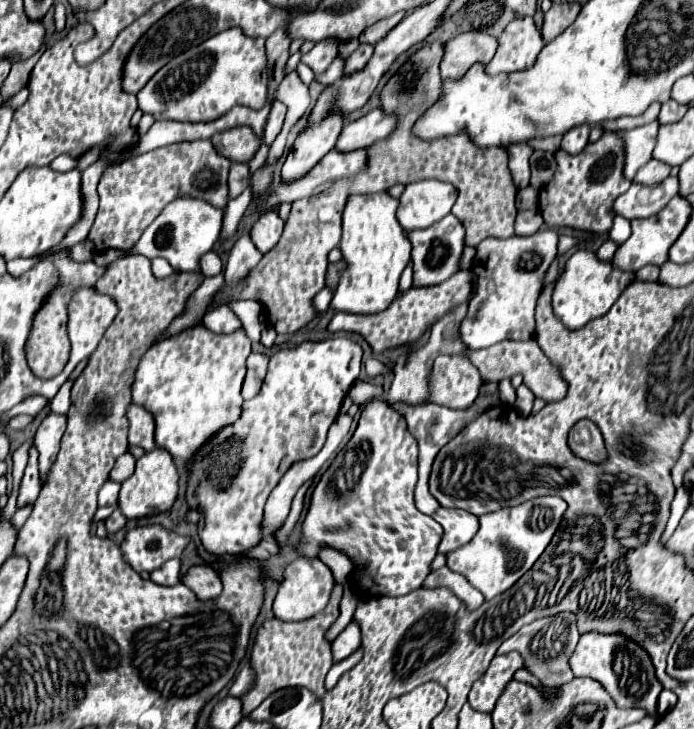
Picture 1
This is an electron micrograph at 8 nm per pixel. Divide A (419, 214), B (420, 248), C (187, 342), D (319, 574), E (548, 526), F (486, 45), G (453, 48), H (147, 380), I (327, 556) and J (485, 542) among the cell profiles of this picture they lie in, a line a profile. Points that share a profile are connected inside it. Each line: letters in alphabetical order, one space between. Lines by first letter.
A
B
C H
D
E J
F G
I

